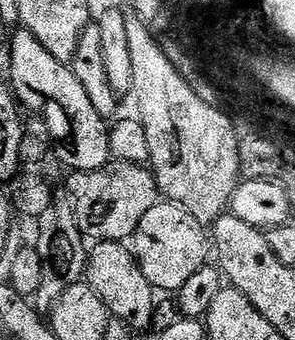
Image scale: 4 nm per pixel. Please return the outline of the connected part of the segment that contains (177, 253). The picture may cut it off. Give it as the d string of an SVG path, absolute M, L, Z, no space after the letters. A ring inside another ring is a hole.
M159 201L154 207L147 209L147 217L139 221L131 240L131 250L139 269L143 269L143 277L147 277L149 284L158 292L175 293L193 274L199 273L199 269L207 263L205 247L207 251L207 231L203 224L191 217L191 213L187 213L178 203L168 201Z

